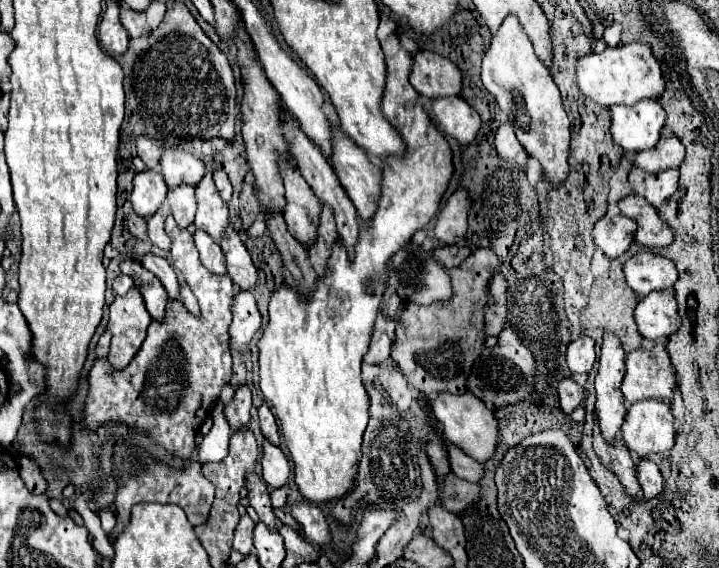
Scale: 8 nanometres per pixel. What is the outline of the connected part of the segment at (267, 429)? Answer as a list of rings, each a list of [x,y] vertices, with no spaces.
[[[262,404],[258,408],[258,416],[260,416],[260,428],[262,428],[262,434],[266,440],[270,440],[272,444],[280,446],[280,434],[278,434],[278,426],[276,426],[276,418],[274,414],[270,412],[270,408],[266,404]]]

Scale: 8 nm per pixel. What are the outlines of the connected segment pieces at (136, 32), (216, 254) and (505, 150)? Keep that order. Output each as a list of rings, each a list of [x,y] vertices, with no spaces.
[[[120,4],[120,22],[128,30],[130,38],[140,38],[140,36],[150,32],[150,26],[146,22],[144,12],[130,10],[126,4]]]
[[[196,230],[194,232],[194,242],[200,252],[202,264],[212,272],[212,274],[226,274],[226,262],[224,262],[224,252],[220,244],[216,244],[206,232]]]
[[[504,124],[504,126],[498,128],[498,132],[496,132],[496,150],[498,150],[500,158],[504,158],[506,162],[512,162],[512,164],[520,166],[522,170],[526,170],[528,154],[522,148],[522,144],[516,140],[512,124]]]

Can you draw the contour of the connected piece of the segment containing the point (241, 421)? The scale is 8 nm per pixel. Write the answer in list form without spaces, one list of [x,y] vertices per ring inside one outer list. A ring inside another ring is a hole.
[[[244,386],[234,394],[234,400],[224,408],[224,416],[230,422],[232,430],[238,430],[242,426],[248,424],[250,420],[250,408],[252,408],[252,400],[250,400],[250,390]]]

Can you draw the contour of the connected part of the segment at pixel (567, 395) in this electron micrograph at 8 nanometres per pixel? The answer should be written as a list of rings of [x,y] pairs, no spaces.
[[[566,378],[558,384],[558,398],[560,398],[560,408],[566,412],[566,414],[572,414],[574,408],[578,408],[582,402],[584,402],[584,388],[574,382],[572,378]]]

